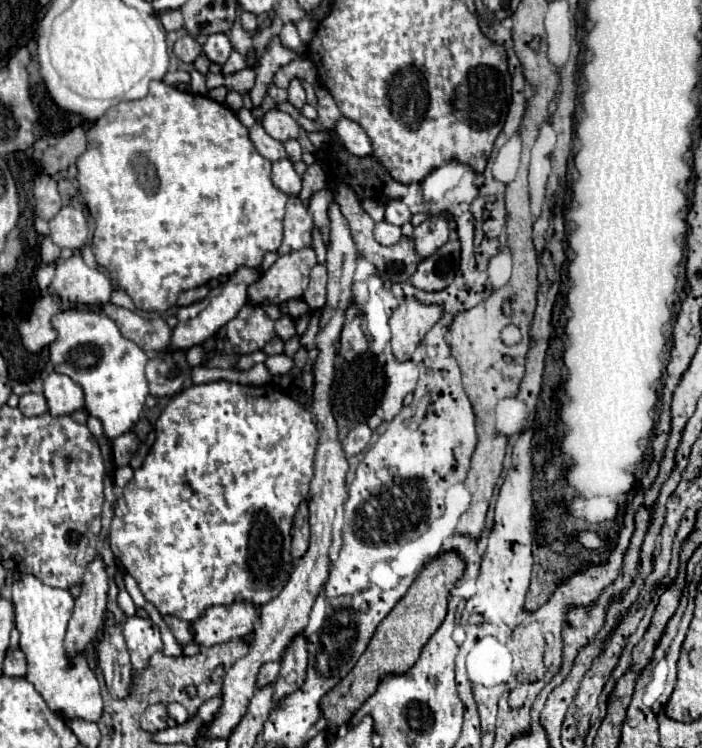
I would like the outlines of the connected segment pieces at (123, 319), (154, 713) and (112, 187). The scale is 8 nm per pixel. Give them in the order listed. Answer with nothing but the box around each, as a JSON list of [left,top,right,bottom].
[[101,302,171,356],[141,704,167,732],[77,80,287,312]]

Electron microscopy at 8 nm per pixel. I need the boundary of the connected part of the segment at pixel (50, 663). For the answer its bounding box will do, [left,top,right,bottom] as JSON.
[13,574,103,722]

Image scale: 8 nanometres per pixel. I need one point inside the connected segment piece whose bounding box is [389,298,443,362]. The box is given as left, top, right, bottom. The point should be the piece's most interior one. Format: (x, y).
(411, 320)

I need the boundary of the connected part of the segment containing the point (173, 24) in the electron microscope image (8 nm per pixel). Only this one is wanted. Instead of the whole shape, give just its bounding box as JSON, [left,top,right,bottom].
[159,10,183,32]

